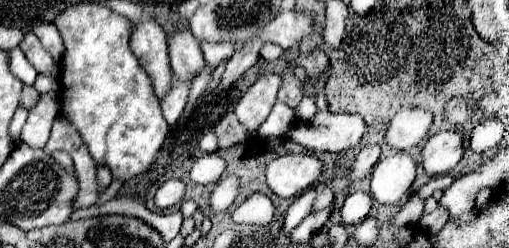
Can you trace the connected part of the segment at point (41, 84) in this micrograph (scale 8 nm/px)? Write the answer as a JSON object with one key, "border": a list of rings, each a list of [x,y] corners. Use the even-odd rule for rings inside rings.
{"border":[[[38,75],[36,83],[34,83],[34,89],[40,95],[44,95],[48,91],[56,91],[58,87],[60,87],[60,83],[58,83],[58,77],[54,77],[54,75]]]}

